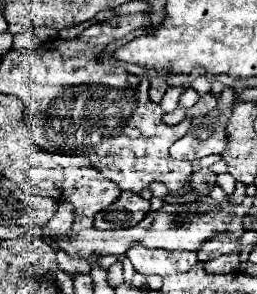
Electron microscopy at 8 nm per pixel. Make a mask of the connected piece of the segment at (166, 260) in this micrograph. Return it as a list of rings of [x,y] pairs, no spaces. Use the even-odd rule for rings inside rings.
[[[131,245],[125,253],[133,263],[137,273],[143,275],[173,275],[187,273],[197,263],[197,253],[191,251],[165,251],[165,249],[147,249],[143,245]]]

